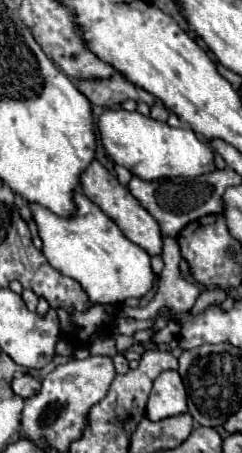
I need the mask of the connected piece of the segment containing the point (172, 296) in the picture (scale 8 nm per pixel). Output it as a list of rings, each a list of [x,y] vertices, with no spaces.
[[[166,237],[164,239],[164,251],[162,251],[162,259],[164,259],[164,271],[160,273],[160,287],[156,293],[156,299],[148,305],[148,307],[118,307],[120,317],[134,317],[134,319],[154,319],[160,317],[160,307],[168,307],[168,317],[172,317],[174,313],[180,311],[190,311],[196,297],[200,295],[200,287],[196,283],[188,283],[180,277],[180,249],[176,245],[174,239]]]

